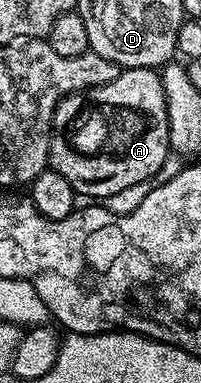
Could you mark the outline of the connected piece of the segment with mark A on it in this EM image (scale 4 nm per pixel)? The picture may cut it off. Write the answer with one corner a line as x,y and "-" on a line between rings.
123,68
117,80
109,80
109,84
67,95
57,104
51,121
51,143
47,153
50,169
61,172
76,195
83,197
84,194
87,200
104,200
115,192
155,177
170,153
169,112
159,70
155,68

